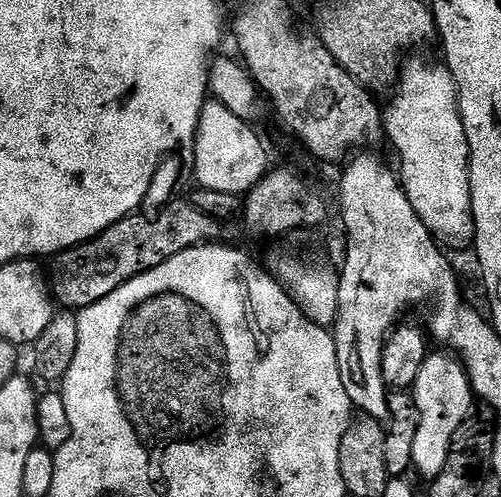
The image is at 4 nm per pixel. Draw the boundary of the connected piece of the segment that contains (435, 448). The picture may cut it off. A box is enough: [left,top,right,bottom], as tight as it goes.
[410,353,474,481]

